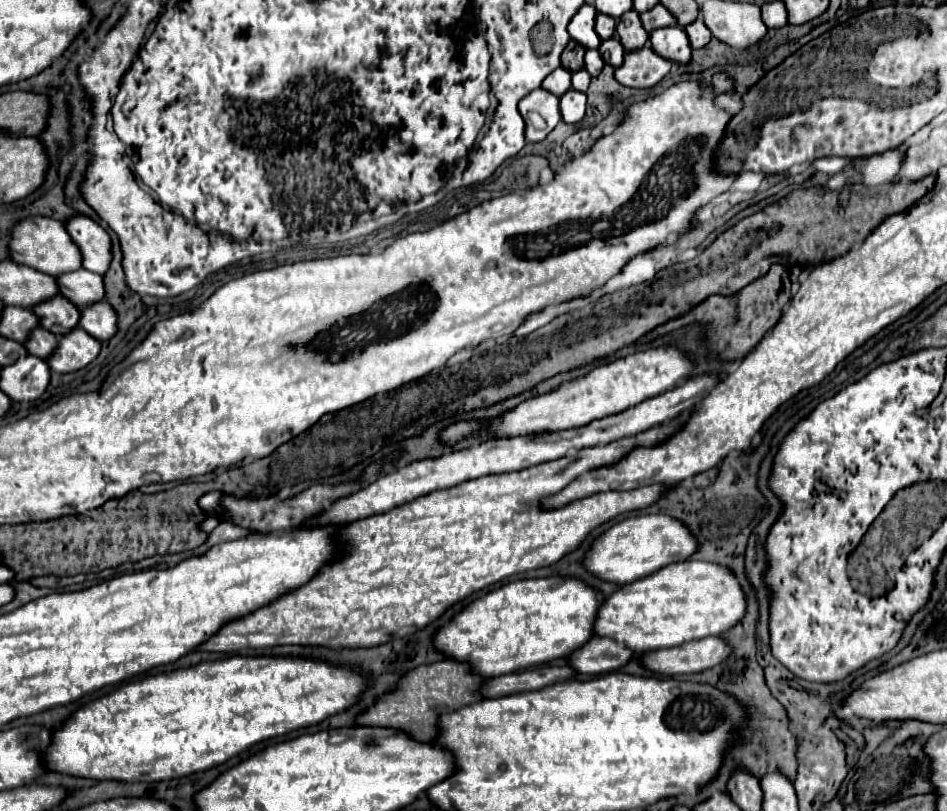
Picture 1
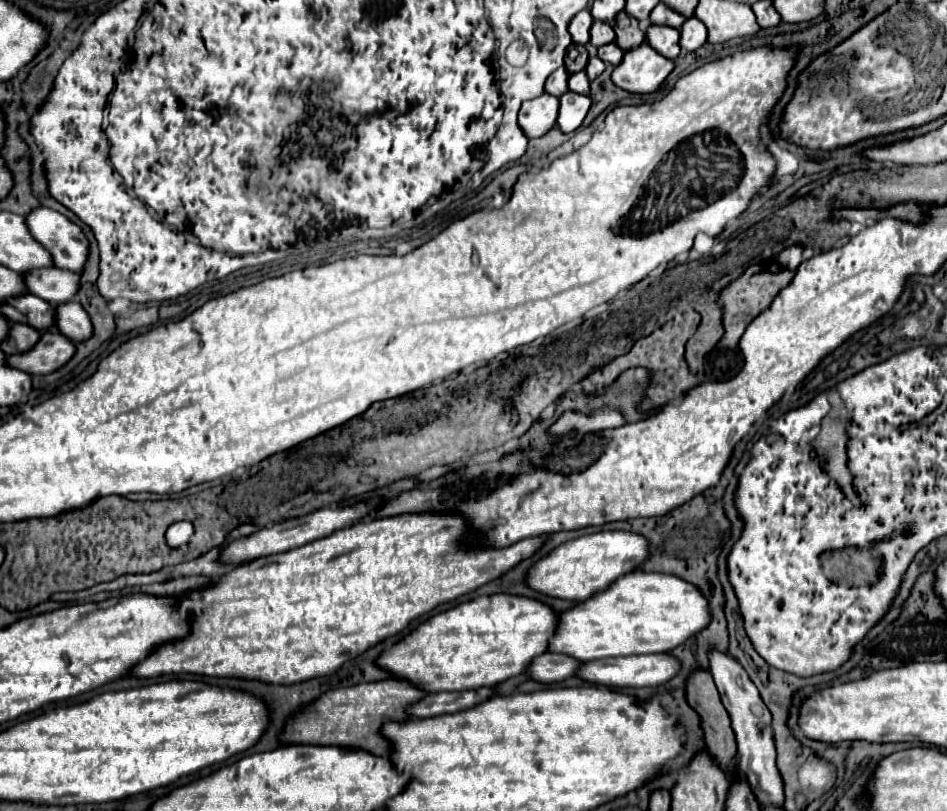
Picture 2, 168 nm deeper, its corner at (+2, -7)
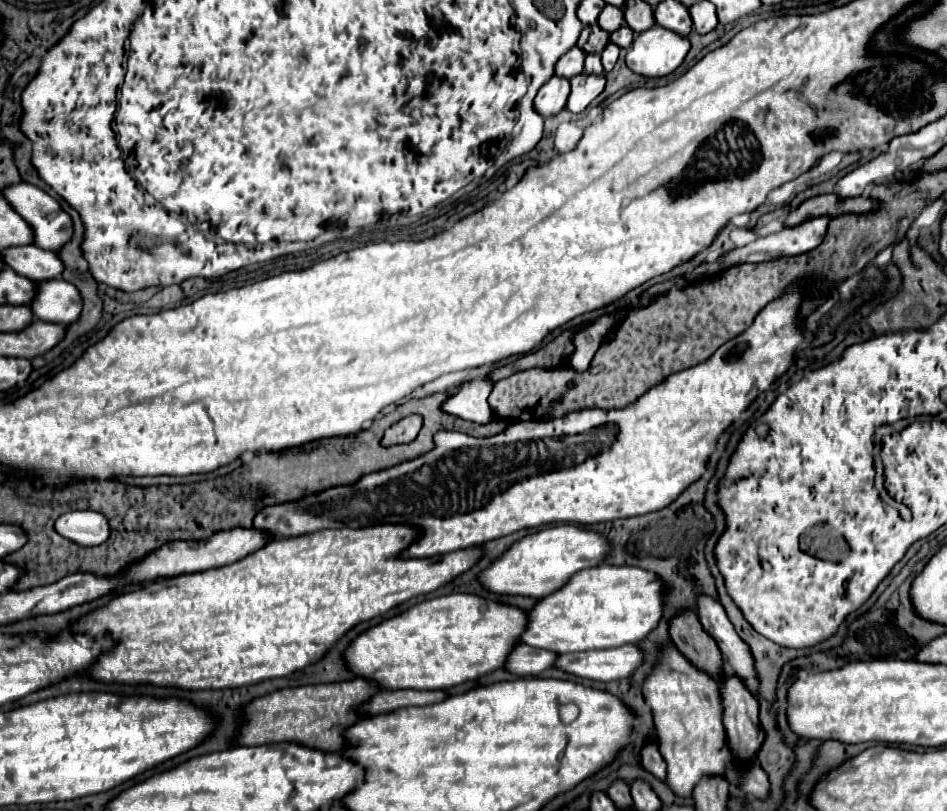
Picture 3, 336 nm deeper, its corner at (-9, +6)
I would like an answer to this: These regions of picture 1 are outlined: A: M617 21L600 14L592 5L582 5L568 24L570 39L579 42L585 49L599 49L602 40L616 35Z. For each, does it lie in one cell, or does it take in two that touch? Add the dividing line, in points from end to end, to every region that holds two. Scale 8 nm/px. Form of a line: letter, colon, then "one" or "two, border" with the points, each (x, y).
A: two, border (597, 12), (594, 31), (601, 41)

